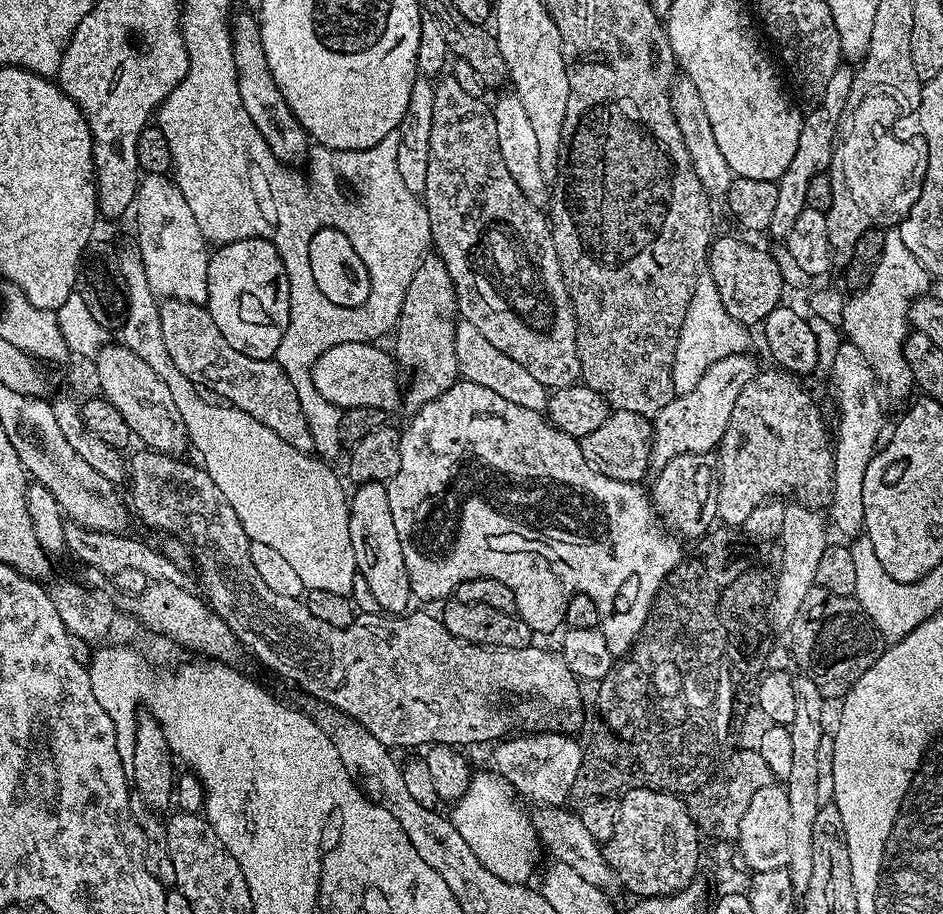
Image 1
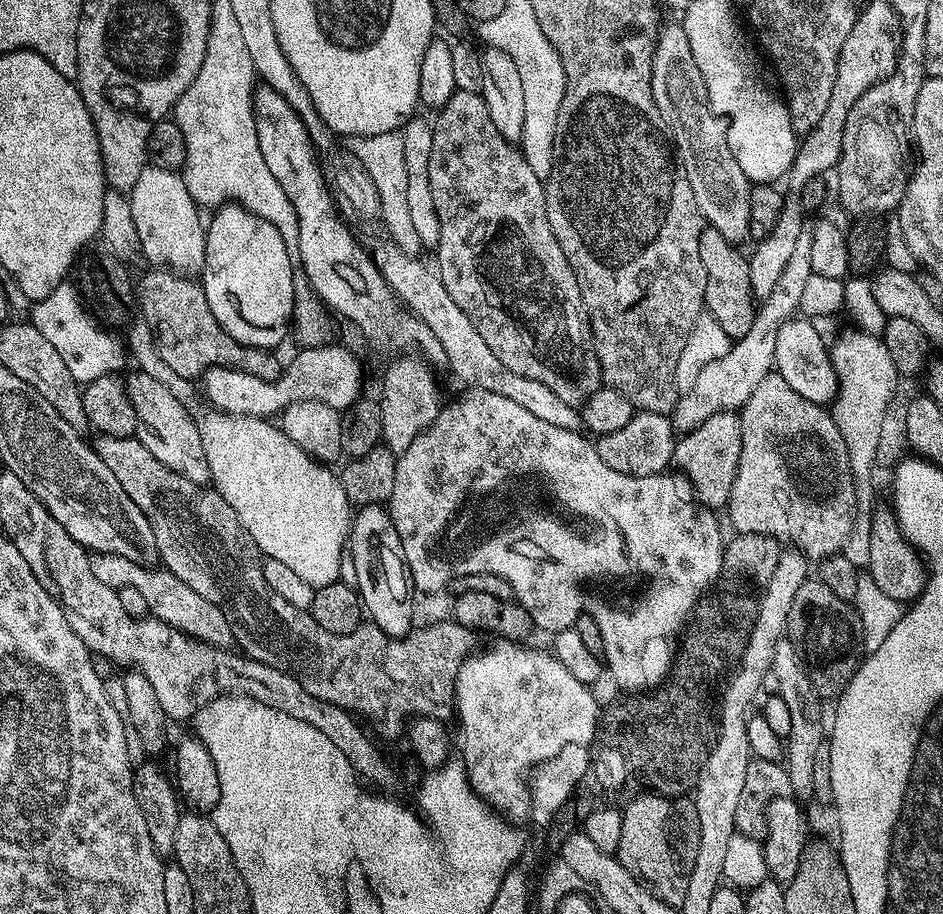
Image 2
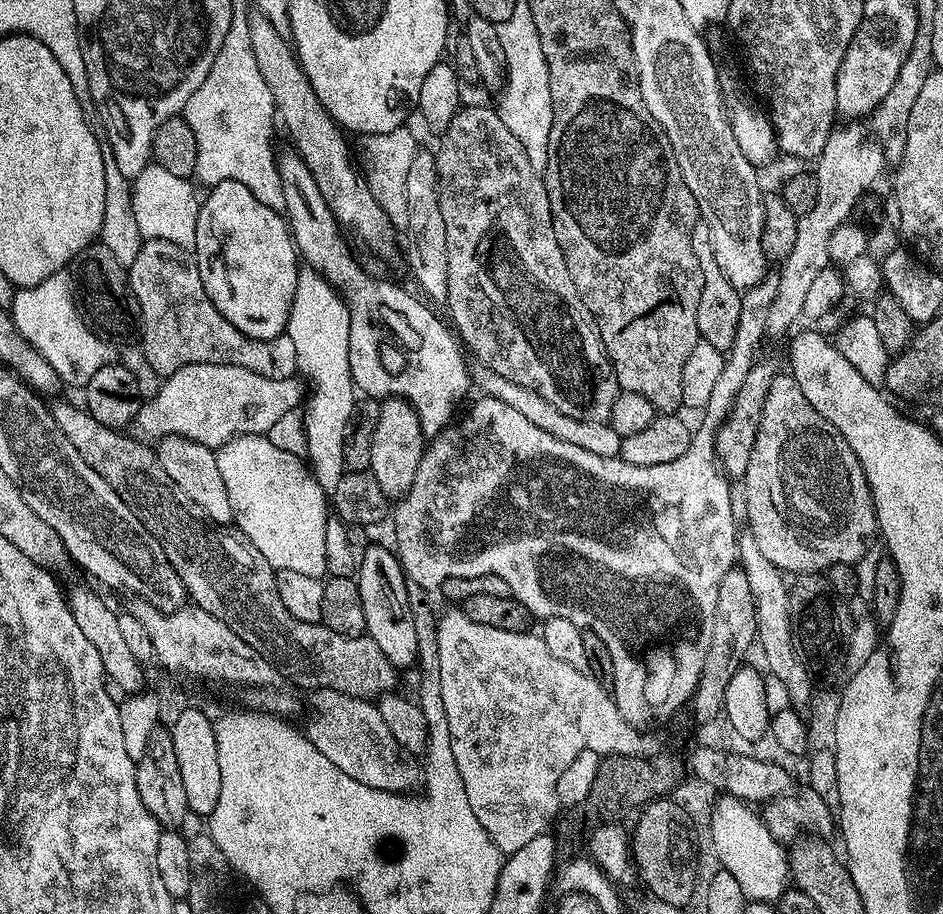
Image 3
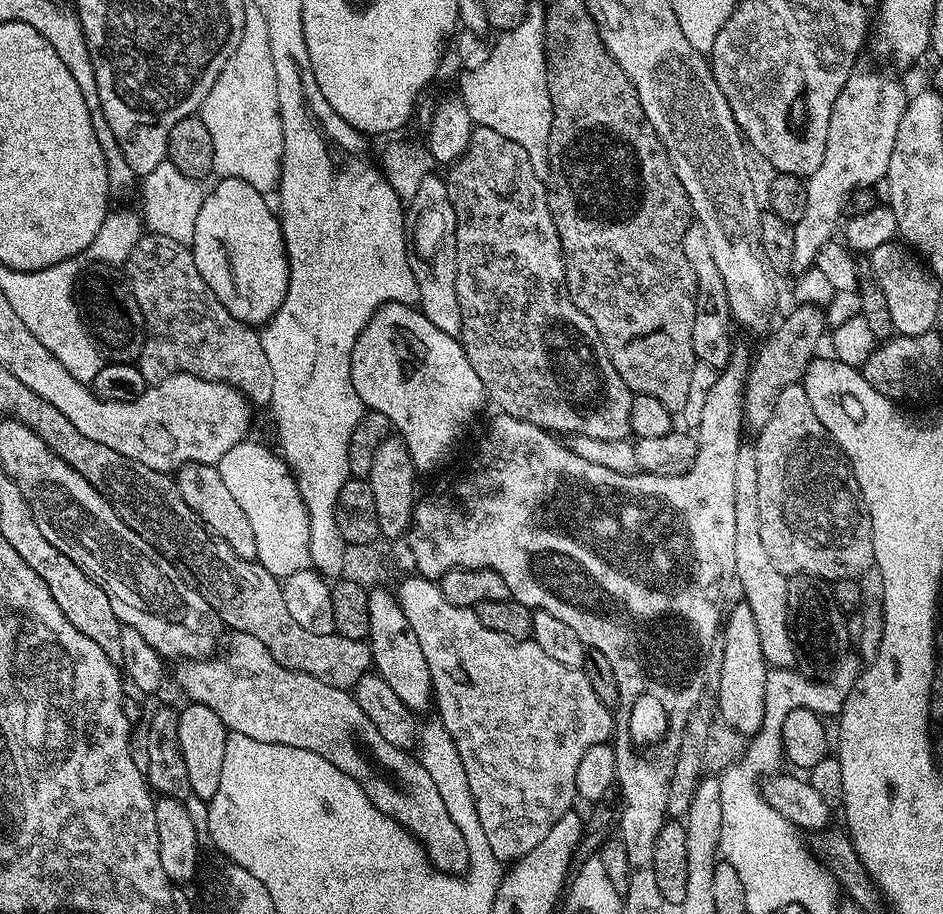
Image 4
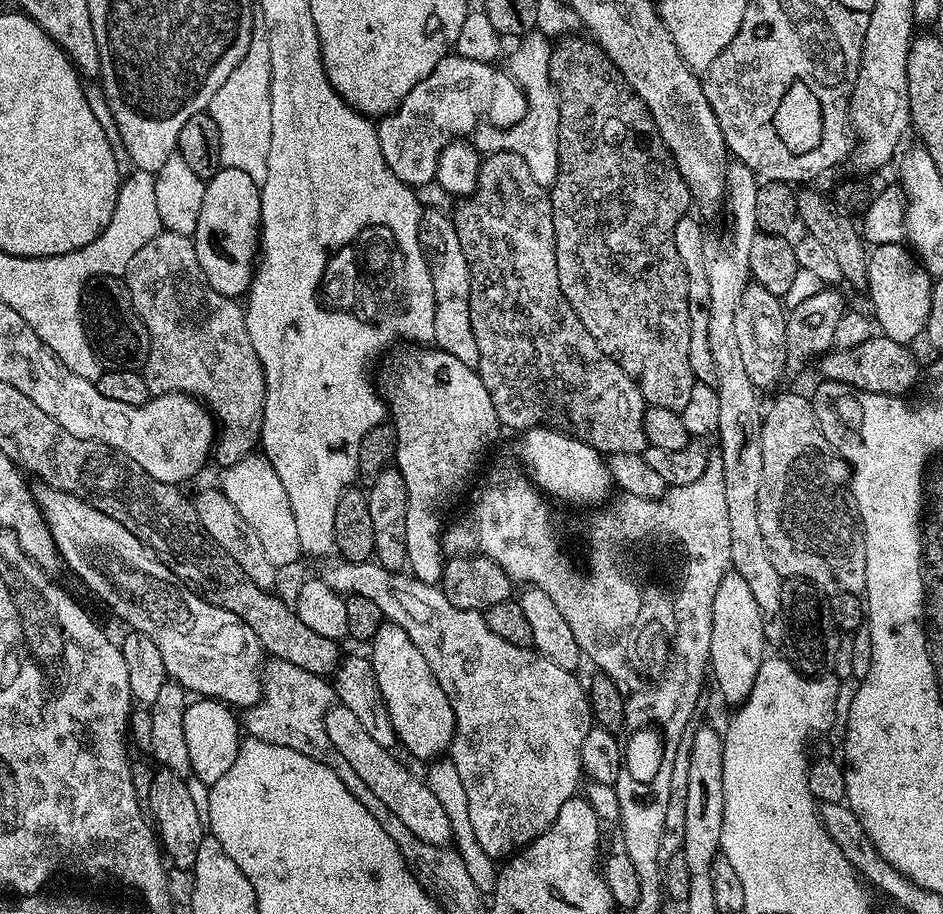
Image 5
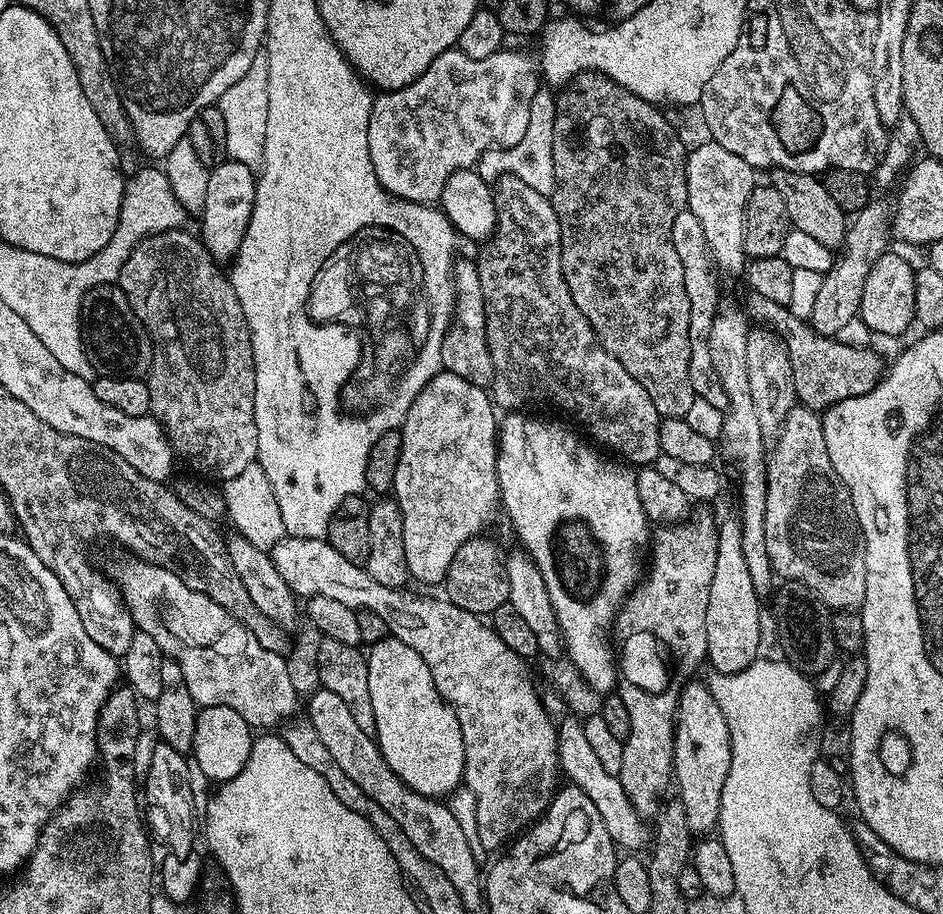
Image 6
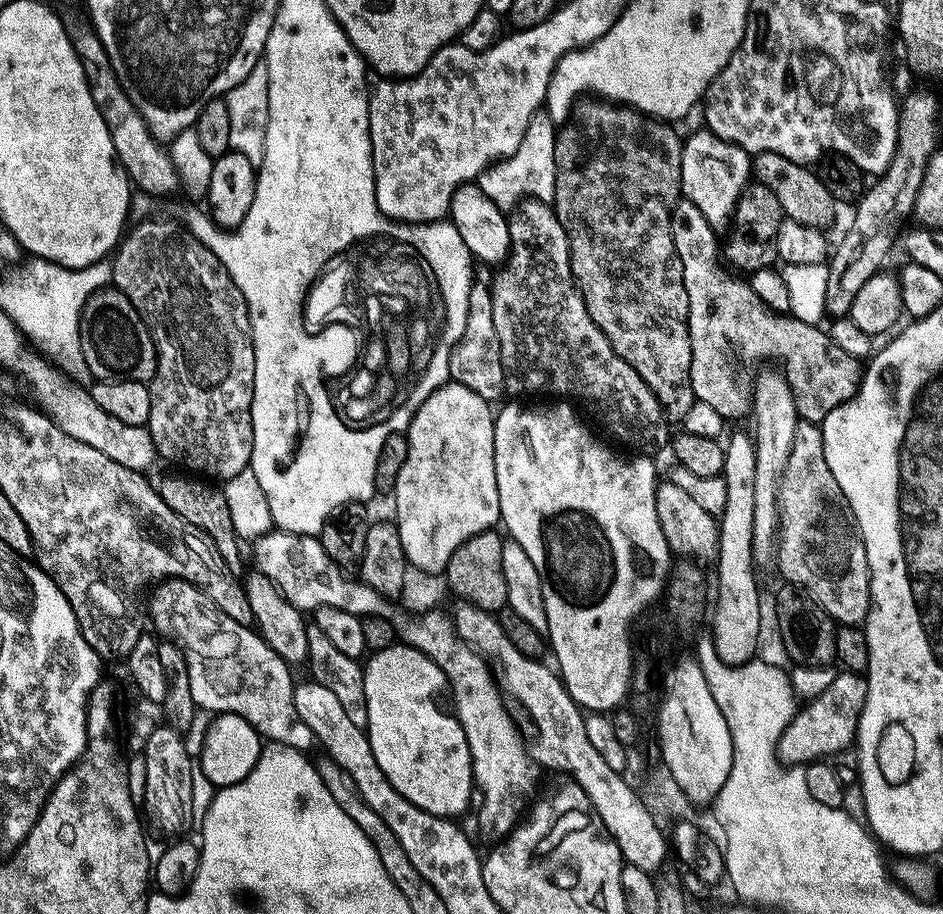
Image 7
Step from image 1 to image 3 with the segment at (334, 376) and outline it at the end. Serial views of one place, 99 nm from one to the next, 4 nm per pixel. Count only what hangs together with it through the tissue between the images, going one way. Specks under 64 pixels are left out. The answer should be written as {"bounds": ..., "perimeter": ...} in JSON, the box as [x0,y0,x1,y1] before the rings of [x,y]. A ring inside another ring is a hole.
{"bounds":[134,366,306,450],"perimeter":[[[182,366],[165,379],[168,381],[149,400],[147,397],[141,403],[134,428],[148,442],[159,442],[166,436],[181,436],[213,450],[230,442],[235,436],[265,435],[270,426],[282,418],[282,414],[297,411],[306,396],[305,385],[299,379],[291,380],[288,376],[272,379],[271,375],[242,370],[242,366]]]}

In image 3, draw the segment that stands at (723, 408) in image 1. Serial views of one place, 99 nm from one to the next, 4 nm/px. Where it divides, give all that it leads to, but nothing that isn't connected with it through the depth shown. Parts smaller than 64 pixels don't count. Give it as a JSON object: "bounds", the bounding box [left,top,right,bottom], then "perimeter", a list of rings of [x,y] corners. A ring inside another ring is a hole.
{"bounds":[769,122,886,337],"perimeter":[[[848,122],[843,126],[833,127],[828,133],[828,141],[822,154],[814,161],[818,198],[813,208],[799,217],[798,238],[794,238],[794,250],[790,250],[790,258],[786,258],[779,265],[778,294],[774,294],[774,306],[770,306],[769,337],[782,336],[788,331],[791,333],[792,323],[803,317],[802,305],[806,302],[807,291],[814,283],[814,278],[818,278],[818,274],[822,274],[822,270],[830,264],[830,234],[834,234],[834,230],[851,217],[854,202],[858,202],[858,198],[871,189],[868,187],[879,178],[880,171],[886,167],[884,151],[870,135],[869,129],[865,125],[863,128],[861,124],[863,123]]]}

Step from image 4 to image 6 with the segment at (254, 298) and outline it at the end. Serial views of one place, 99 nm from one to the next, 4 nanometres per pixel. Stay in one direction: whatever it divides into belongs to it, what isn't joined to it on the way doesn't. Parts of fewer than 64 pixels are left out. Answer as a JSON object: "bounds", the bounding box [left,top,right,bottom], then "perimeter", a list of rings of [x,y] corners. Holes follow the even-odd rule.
{"bounds":[198,162,254,261],"perimeter":[[[225,162],[211,169],[210,179],[206,182],[206,206],[198,216],[198,232],[204,249],[211,254],[213,260],[231,261],[242,246],[242,238],[246,238],[250,214],[254,210],[253,195],[253,169],[237,162]]]}

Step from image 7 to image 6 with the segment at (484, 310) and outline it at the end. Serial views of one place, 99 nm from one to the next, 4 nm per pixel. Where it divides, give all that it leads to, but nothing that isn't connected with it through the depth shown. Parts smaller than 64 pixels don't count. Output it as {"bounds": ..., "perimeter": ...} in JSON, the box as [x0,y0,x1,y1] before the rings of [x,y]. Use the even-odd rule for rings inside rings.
{"bounds":[440,259,494,389],"perimeter":[[[457,259],[452,269],[452,285],[456,287],[456,306],[452,314],[452,323],[440,347],[443,371],[458,374],[474,386],[487,389],[494,378],[494,362],[486,342],[486,314],[482,298],[482,278],[478,278],[476,260]]]}

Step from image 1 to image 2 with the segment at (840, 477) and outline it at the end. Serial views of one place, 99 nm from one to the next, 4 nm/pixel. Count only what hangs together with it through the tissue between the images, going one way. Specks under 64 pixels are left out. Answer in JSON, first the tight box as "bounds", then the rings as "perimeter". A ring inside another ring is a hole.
{"bounds":[829,326,900,568],"perimeter":[[[847,326],[831,343],[829,352],[831,354],[832,365],[835,366],[837,378],[836,397],[833,400],[830,411],[834,418],[835,425],[842,433],[843,441],[847,446],[847,454],[850,455],[850,468],[852,477],[855,480],[857,493],[857,515],[860,517],[852,527],[852,532],[847,538],[847,542],[841,548],[840,553],[859,568],[867,567],[870,558],[870,538],[872,537],[872,521],[869,519],[874,511],[872,494],[872,472],[874,464],[878,458],[884,424],[888,406],[898,388],[900,375],[897,367],[894,366],[893,358],[890,357],[889,350],[883,342],[883,339],[877,334],[866,332],[858,326]]]}

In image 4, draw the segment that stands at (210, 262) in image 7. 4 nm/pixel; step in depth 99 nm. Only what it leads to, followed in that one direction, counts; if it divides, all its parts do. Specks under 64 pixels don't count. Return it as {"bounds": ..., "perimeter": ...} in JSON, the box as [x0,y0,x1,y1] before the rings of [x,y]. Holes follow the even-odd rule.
{"bounds":[126,234,271,402],"perimeter":[[[144,234],[129,254],[126,275],[144,319],[144,345],[138,367],[145,385],[151,386],[167,376],[185,372],[203,380],[217,380],[234,386],[250,402],[271,393],[270,361],[266,358],[266,350],[262,350],[260,332],[253,325],[234,318],[234,314],[214,298],[214,290],[206,286],[202,274],[198,274],[198,266],[194,266],[194,254],[189,245],[174,242],[174,238]]]}

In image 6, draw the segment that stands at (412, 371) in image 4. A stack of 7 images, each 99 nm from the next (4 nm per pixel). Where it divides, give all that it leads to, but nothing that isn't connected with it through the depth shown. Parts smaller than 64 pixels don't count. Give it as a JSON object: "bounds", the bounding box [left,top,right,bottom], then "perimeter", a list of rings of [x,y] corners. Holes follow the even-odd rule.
{"bounds":[392,371,500,585],"perimeter":[[[440,371],[429,380],[428,385],[407,405],[408,413],[398,431],[402,438],[402,458],[398,458],[398,474],[394,474],[392,492],[396,505],[402,510],[402,534],[406,537],[406,566],[409,577],[420,584],[443,585],[446,574],[450,570],[450,562],[454,562],[454,554],[458,554],[458,546],[471,536],[479,536],[485,531],[488,519],[498,512],[500,504],[500,483],[496,473],[496,450],[498,447],[498,412],[492,403],[492,397],[485,389],[466,382],[466,378],[458,378],[453,372]]]}

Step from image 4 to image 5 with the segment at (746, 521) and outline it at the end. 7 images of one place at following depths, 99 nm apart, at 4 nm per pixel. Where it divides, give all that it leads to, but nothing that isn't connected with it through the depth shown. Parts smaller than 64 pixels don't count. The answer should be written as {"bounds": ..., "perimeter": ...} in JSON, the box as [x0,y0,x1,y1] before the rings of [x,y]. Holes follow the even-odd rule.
{"bounds":[704,162,786,645],"perimeter":[[[739,162],[729,163],[726,169],[726,204],[728,200],[728,212],[732,215],[732,245],[727,248],[724,244],[712,238],[704,241],[704,257],[706,258],[706,274],[710,278],[710,306],[708,307],[708,337],[710,338],[710,358],[712,369],[716,375],[715,390],[718,394],[718,426],[715,435],[720,436],[720,449],[718,455],[724,467],[724,481],[726,482],[726,507],[730,514],[730,558],[732,568],[750,586],[754,593],[754,599],[758,602],[758,611],[762,613],[762,630],[765,641],[769,645],[783,641],[786,636],[784,627],[784,615],[782,614],[782,586],[785,577],[774,570],[774,562],[770,562],[770,554],[766,550],[766,542],[762,538],[762,530],[758,526],[758,486],[762,486],[762,404],[758,397],[758,389],[750,382],[746,375],[742,353],[738,347],[738,337],[734,331],[734,314],[740,305],[740,299],[750,283],[748,271],[748,259],[750,258],[750,242],[758,234],[756,215],[754,214],[754,202],[758,198],[756,193],[758,177],[751,172],[746,165]]]}

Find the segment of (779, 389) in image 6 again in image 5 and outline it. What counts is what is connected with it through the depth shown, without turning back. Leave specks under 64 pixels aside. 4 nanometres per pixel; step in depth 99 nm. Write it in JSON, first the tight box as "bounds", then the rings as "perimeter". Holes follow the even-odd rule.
{"bounds":[734,283,789,390],"perimeter":[[[749,283],[734,314],[734,331],[738,337],[746,375],[758,390],[774,387],[783,378],[784,367],[789,367],[787,325],[788,317],[781,297],[770,294],[770,290],[766,290],[761,284]]]}

